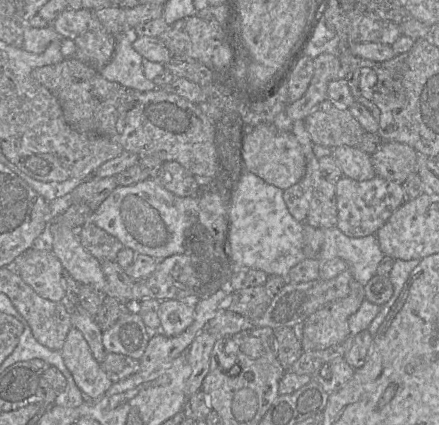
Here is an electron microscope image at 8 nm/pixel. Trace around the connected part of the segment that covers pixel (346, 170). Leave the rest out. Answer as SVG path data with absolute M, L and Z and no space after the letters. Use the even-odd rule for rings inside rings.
M341 145L332 149L331 155L345 177L356 181L367 181L376 176L371 162L371 155L358 147Z

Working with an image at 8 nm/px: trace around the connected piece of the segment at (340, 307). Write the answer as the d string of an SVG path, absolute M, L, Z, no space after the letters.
M353 278L346 297L324 305L301 324L303 351L327 349L349 337L349 319L364 299L364 286Z

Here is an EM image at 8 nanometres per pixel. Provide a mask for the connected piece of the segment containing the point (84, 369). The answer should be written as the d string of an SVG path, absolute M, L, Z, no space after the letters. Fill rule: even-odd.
M72 327L67 334L61 355L78 388L86 399L101 399L113 382L93 356L83 334Z

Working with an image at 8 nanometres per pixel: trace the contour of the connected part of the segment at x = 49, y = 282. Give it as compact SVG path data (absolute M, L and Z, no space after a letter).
M30 248L11 267L42 298L55 302L65 299L64 268L52 251Z

